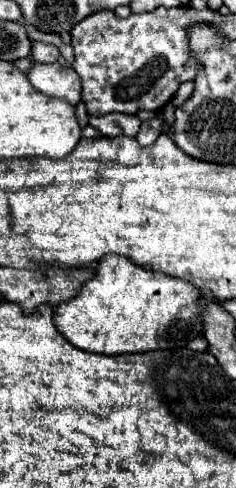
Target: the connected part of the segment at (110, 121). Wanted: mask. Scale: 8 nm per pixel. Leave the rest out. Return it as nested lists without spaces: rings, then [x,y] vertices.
[[[107,114],[107,116],[89,116],[89,126],[93,126],[103,136],[131,136],[139,132],[139,118],[127,114]]]

